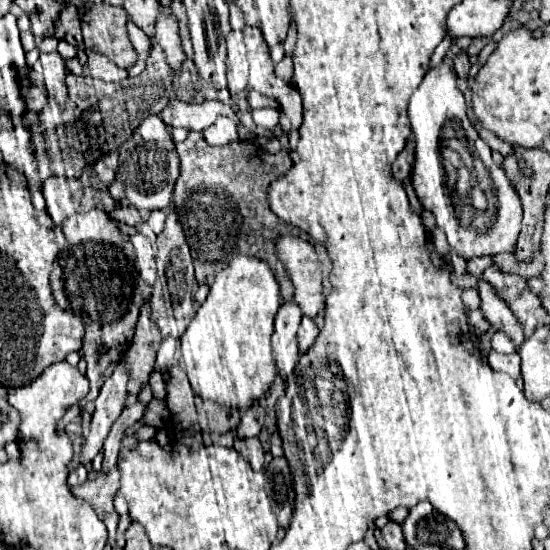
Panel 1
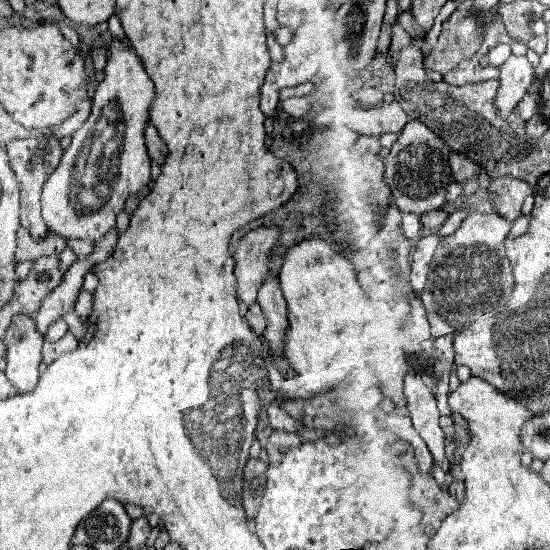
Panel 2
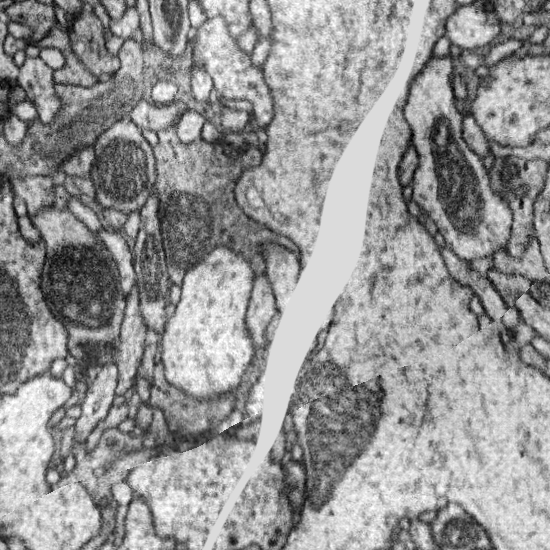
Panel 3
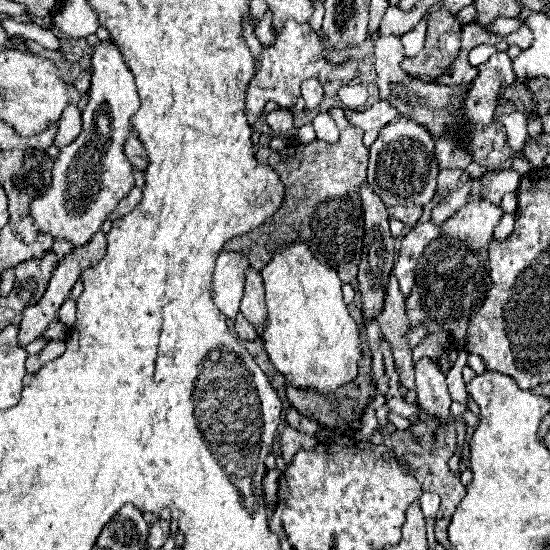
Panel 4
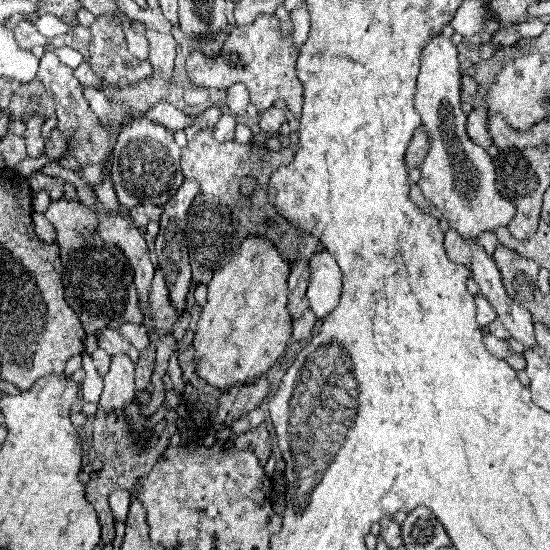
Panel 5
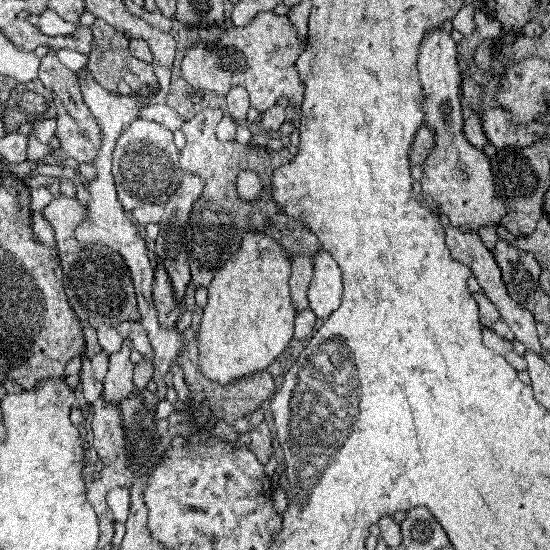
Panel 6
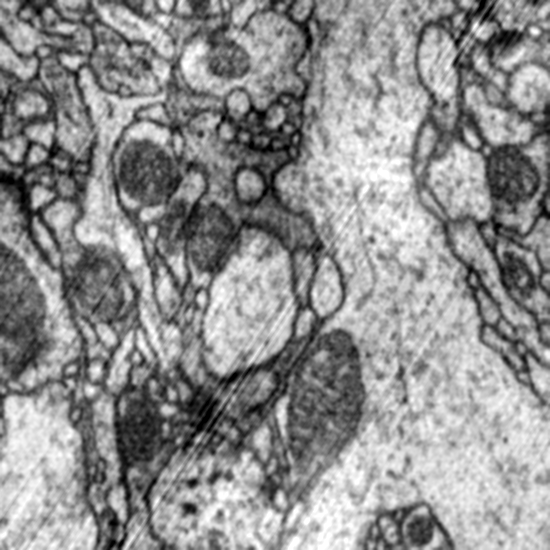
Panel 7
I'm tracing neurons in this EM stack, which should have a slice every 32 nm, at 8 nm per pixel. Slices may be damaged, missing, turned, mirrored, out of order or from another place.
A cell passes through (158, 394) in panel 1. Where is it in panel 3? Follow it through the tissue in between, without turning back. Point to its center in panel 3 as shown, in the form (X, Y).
(144, 388)

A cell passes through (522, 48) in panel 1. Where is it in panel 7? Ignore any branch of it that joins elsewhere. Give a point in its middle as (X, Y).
(532, 88)

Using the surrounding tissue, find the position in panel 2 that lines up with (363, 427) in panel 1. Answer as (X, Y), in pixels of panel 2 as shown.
(169, 423)

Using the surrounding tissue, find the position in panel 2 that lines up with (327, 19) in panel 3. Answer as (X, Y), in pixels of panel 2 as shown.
(217, 2)

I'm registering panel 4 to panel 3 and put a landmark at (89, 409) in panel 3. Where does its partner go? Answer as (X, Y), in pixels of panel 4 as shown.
(442, 404)

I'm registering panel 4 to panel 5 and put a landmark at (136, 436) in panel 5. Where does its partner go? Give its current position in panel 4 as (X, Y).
(413, 436)

